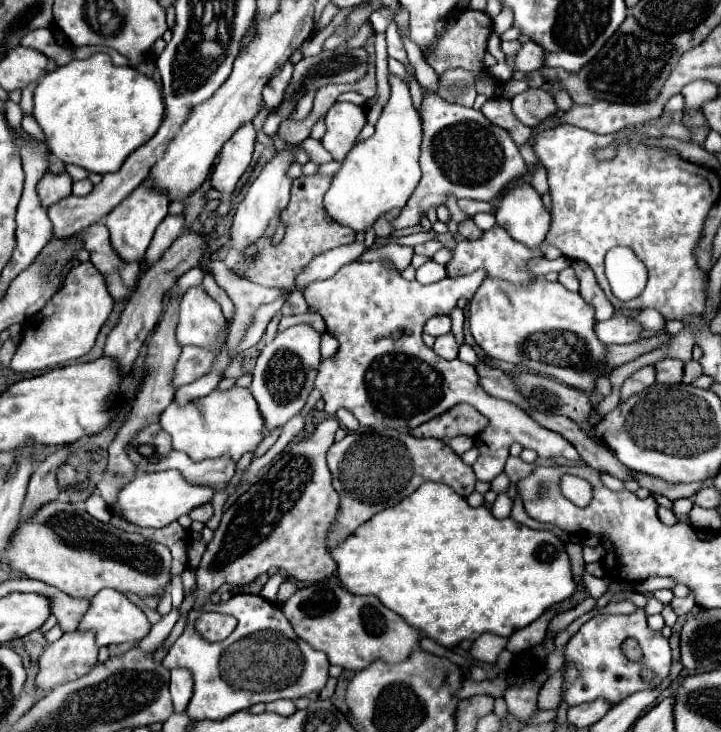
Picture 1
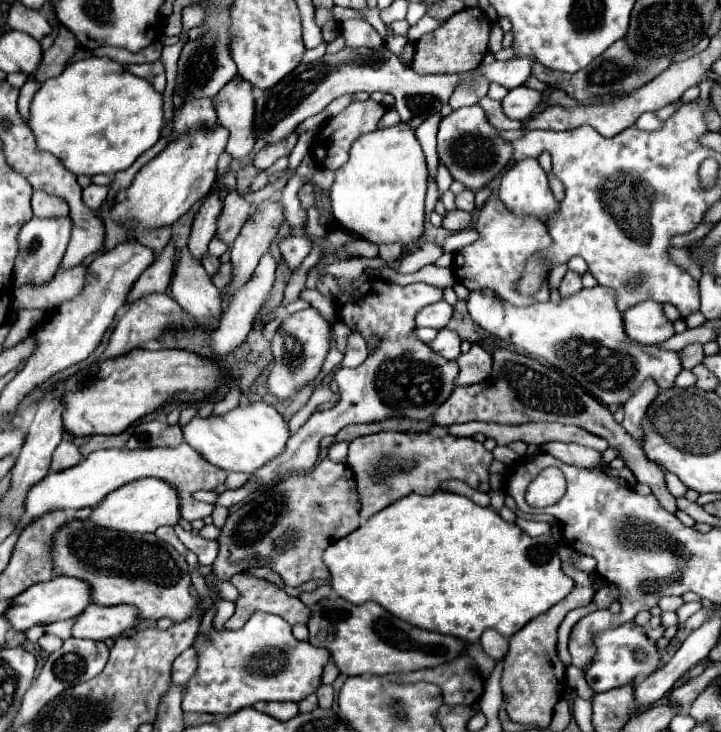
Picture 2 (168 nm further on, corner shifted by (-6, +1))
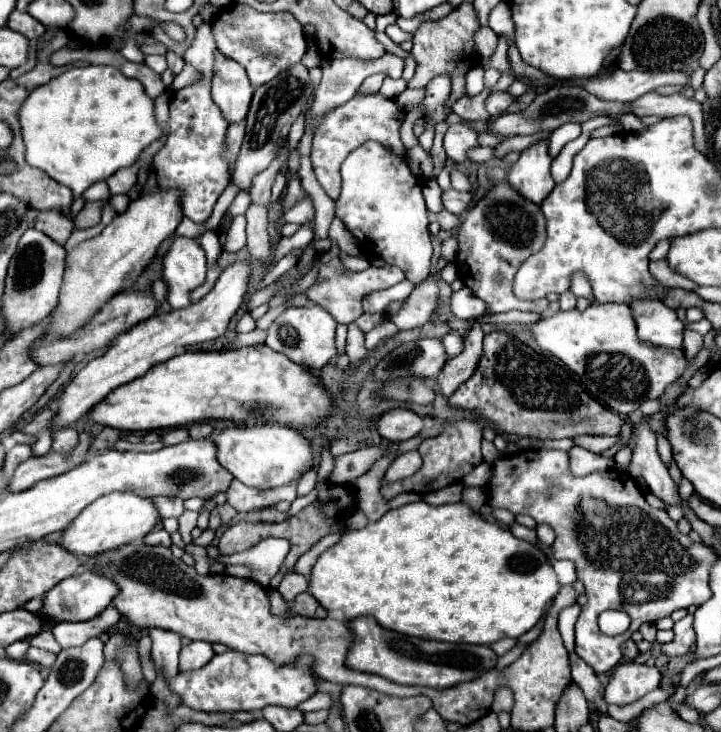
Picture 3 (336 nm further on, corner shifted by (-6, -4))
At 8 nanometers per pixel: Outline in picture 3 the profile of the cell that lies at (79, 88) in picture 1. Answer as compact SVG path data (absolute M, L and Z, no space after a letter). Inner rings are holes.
M86 65L64 71L46 85L36 87L20 107L22 137L26 145L26 163L46 171L58 183L70 187L74 195L82 195L92 183L108 179L122 167L134 165L142 151L162 137L162 127L156 121L154 101L146 95L138 79L124 77L110 65Z

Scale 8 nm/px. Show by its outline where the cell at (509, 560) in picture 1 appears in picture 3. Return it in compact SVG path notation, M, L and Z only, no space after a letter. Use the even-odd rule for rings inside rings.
M418 501L418 503L408 503L404 507L398 507L398 509L390 509L386 515L382 515L374 523L368 523L364 529L346 531L336 545L326 549L318 557L318 561L316 561L316 565L312 567L312 573L310 573L310 593L328 611L342 609L348 621L352 621L352 619L356 619L360 615L372 615L386 629L392 629L392 631L398 631L398 633L404 633L404 635L412 635L412 637L420 637L420 639L450 641L450 643L466 641L466 643L482 643L484 645L484 643L500 641L504 637L514 637L516 639L522 633L530 631L542 619L546 605L552 599L556 599L558 591L560 591L558 577L556 577L552 565L548 563L546 555L536 545L532 545L532 543L528 543L524 539L516 539L508 529L502 529L494 521L482 519L478 513L472 511L470 505L466 505L462 501L460 503L450 503L450 505L438 505L438 507L432 507L432 505L424 503L424 501Z

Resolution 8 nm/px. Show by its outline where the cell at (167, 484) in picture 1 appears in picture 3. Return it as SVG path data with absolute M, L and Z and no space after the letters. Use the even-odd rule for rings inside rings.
M110 493L106 497L100 497L94 501L94 505L88 505L86 511L82 511L72 525L66 529L62 537L62 547L70 553L80 555L94 555L102 551L116 549L120 545L132 543L136 539L144 539L150 531L156 529L156 525L162 521L158 509L154 507L152 499L138 497L136 493Z

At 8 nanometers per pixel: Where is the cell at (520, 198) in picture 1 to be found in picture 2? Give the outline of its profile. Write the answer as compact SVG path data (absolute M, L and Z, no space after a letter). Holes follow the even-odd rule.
M536 158L514 162L504 172L498 194L506 208L516 216L536 216L546 222L558 212L558 200Z

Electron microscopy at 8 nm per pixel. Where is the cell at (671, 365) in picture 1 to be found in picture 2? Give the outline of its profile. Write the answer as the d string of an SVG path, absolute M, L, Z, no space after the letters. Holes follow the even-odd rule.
M582 288L578 294L562 298L560 304L540 302L524 308L498 300L490 290L472 290L466 304L474 322L484 330L502 340L512 340L518 350L532 358L548 360L578 380L586 392L594 394L594 398L606 406L622 406L646 378L652 378L660 390L666 390L682 370L678 352L658 346L640 346L626 336L622 312L616 308L612 288Z

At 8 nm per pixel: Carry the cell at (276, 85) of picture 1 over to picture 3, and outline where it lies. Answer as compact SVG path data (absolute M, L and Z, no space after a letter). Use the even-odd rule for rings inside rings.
M232 3L216 15L212 21L212 33L218 51L240 63L254 87L272 81L276 75L296 65L306 53L304 29L292 13L258 13L250 5Z

